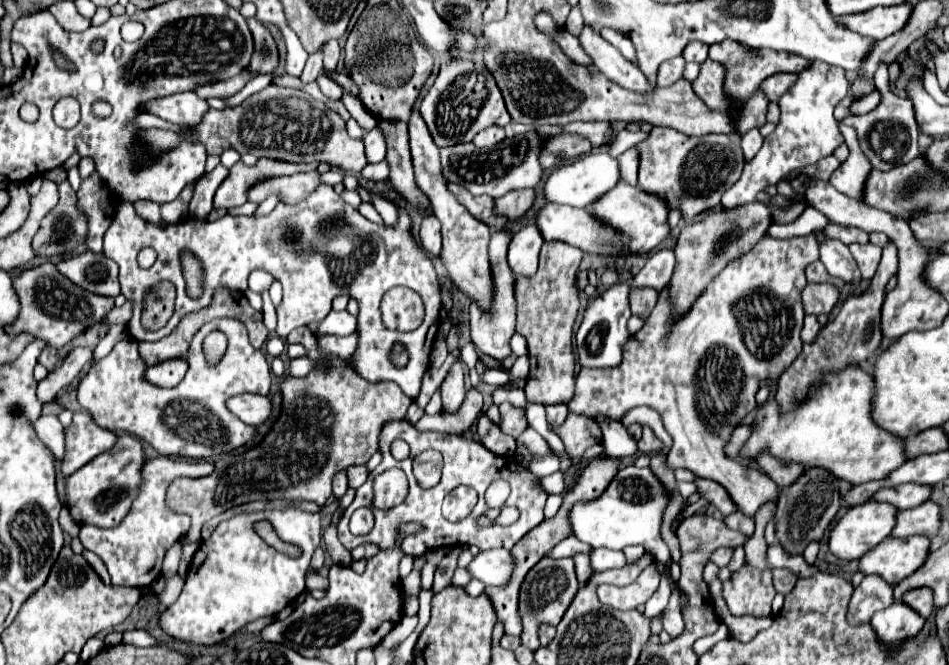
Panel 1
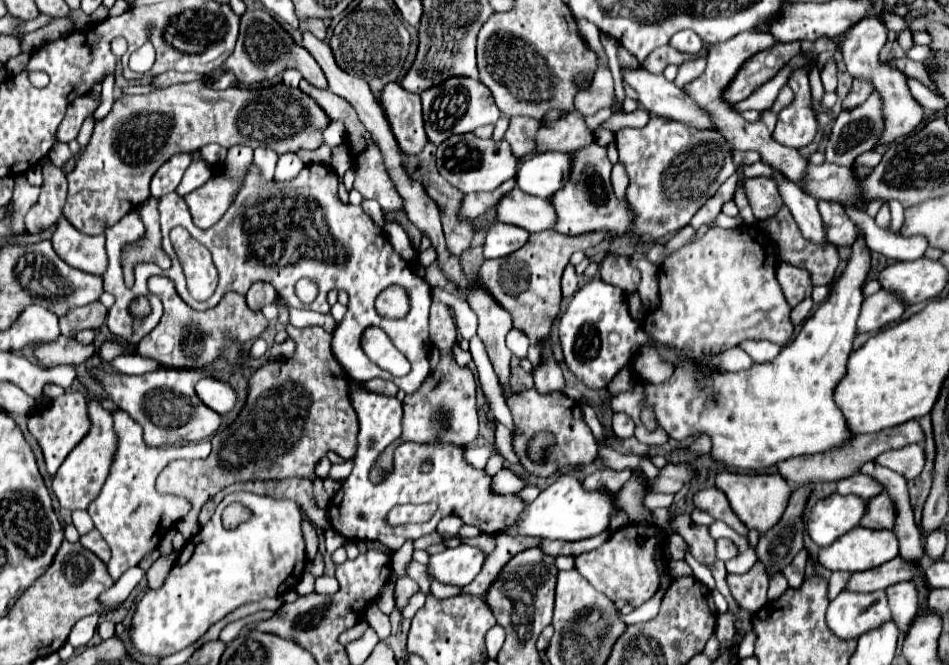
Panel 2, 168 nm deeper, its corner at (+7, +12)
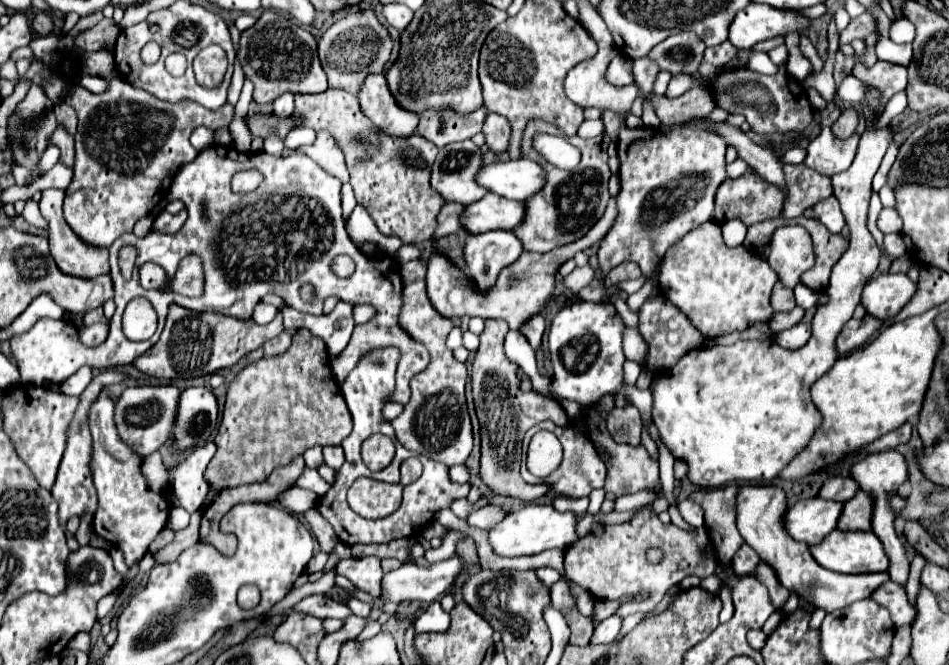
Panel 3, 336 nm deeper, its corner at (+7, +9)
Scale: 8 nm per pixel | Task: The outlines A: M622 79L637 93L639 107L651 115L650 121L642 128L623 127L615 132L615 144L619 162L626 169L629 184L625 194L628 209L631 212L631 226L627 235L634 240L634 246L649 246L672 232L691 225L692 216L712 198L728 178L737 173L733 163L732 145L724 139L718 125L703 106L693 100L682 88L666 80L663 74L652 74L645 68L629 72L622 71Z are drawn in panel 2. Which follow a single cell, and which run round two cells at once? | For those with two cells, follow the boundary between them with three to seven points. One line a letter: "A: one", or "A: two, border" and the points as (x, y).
A: two, border (651, 115), (670, 117), (696, 129), (716, 129), (718, 131)

